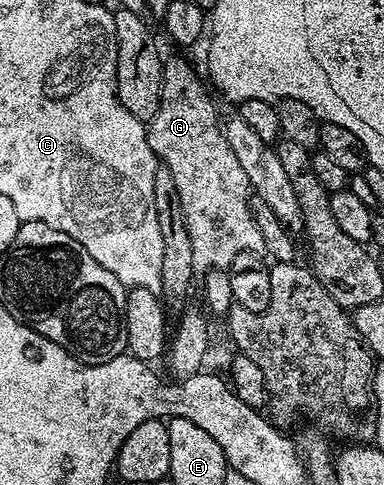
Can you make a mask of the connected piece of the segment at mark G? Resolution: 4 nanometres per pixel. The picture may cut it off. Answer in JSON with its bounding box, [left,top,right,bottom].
[146,55,264,273]

